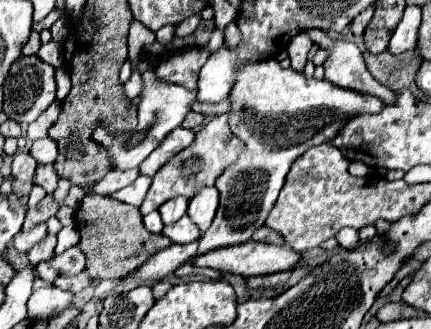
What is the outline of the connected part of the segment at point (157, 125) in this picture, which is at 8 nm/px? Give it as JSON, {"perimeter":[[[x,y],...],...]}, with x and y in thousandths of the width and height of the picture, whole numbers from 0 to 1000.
{"perimeter":[[[348,201],[339,219],[329,219],[329,280],[325,280],[325,316],[320,319],[320,377],[306,407],[288,407],[288,413],[255,413],[246,401],[246,389],[237,377],[227,377],[227,395],[223,395],[223,426],[255,450],[255,480],[260,480],[260,498],[269,517],[297,517],[297,511],[311,511],[311,505],[325,505],[343,468],[404,395],[413,389],[432,347],[441,340],[441,322],[445,310],[455,304],[459,280],[455,274],[432,274],[427,261],[408,261],[408,255],[390,255],[381,243],[371,243],[357,219],[357,207]]]}

